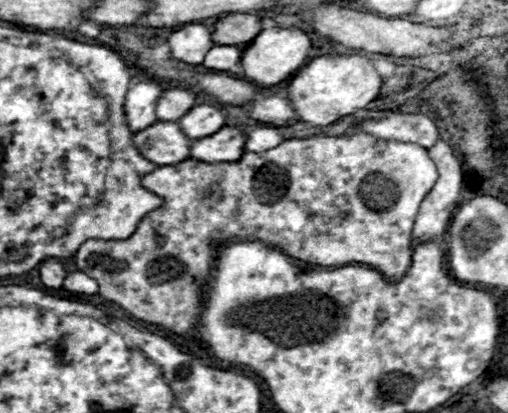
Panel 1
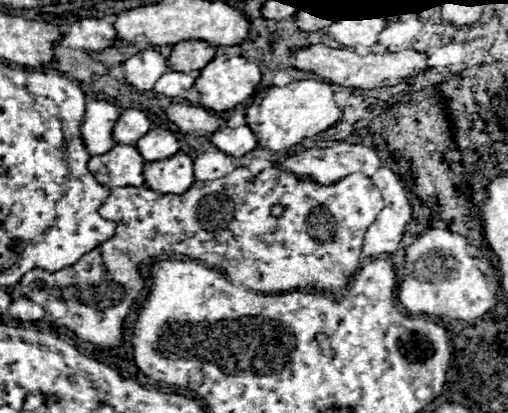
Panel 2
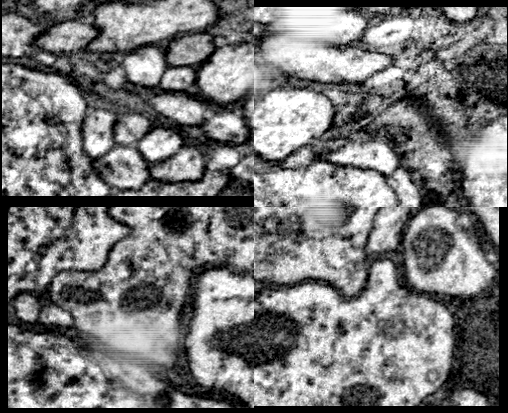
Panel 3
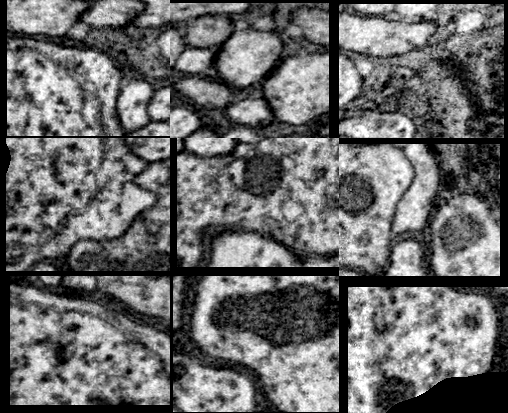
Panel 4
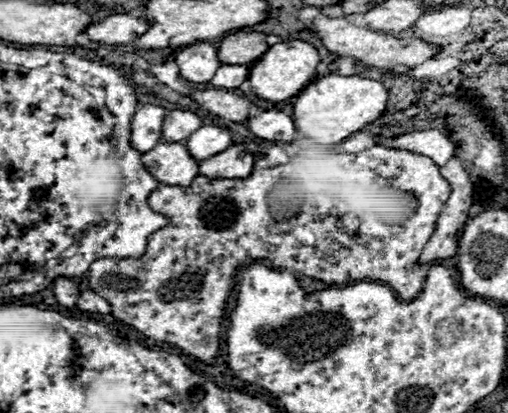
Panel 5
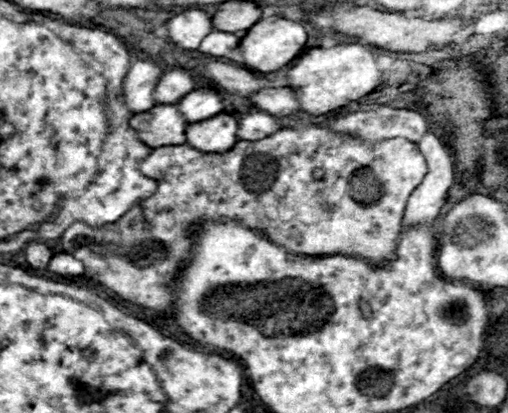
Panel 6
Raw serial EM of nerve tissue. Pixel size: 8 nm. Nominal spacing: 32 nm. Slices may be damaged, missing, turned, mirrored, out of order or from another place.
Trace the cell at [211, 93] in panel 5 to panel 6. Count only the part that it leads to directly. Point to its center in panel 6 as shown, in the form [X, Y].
[232, 79]

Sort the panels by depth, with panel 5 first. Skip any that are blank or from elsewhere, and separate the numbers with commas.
5, 3, 1, 4, 6, 2

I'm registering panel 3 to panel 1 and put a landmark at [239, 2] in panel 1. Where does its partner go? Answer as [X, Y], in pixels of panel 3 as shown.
[193, 22]

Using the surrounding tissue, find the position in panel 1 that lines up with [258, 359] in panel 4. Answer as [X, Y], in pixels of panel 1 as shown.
[265, 361]

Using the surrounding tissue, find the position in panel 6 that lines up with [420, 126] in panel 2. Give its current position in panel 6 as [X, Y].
[465, 92]

